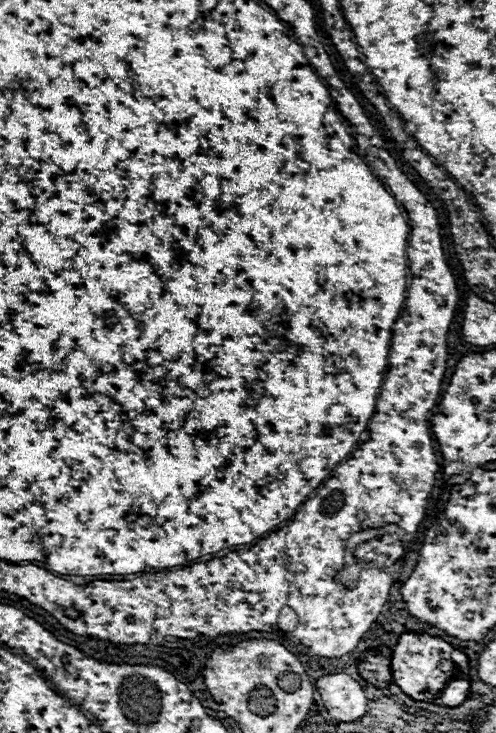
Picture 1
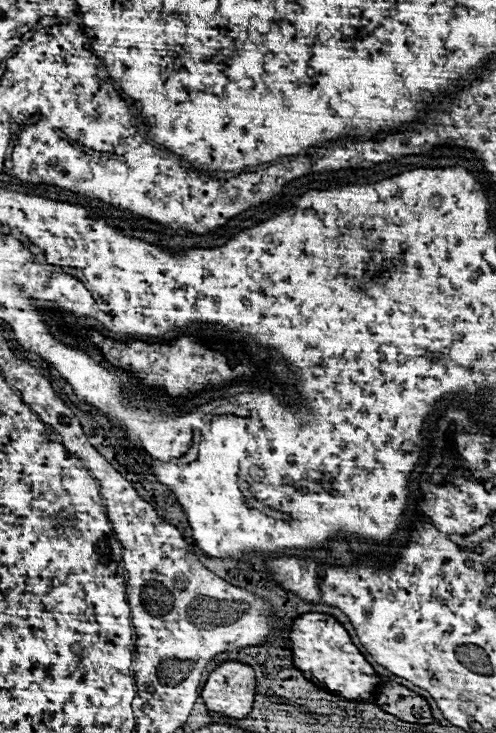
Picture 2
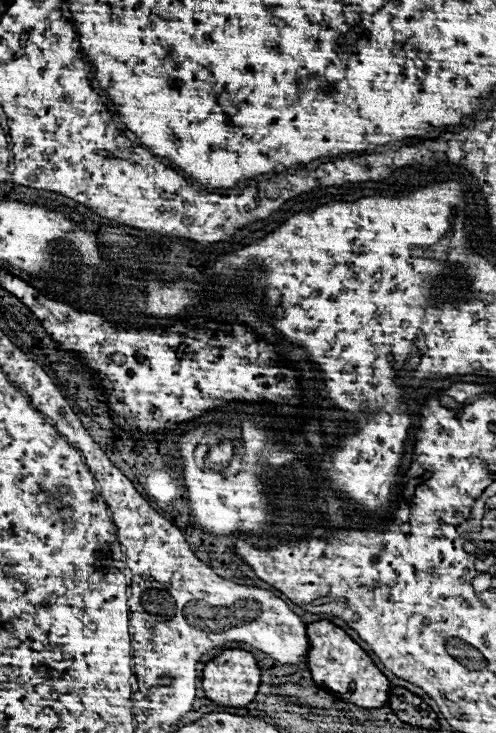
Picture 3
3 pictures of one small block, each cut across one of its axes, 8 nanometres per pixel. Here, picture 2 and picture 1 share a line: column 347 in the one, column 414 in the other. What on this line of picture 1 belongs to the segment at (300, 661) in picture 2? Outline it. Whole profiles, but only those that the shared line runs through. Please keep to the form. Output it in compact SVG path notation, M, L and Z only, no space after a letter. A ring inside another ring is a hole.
M404 632L398 638L398 644L392 650L392 678L400 690L416 700L426 700L426 694L436 698L436 704L444 706L458 706L468 698L470 692L470 674L468 674L468 656L456 650L452 644L444 642L442 638L418 632ZM438 660L452 660L456 662L454 672L442 672L438 668Z

